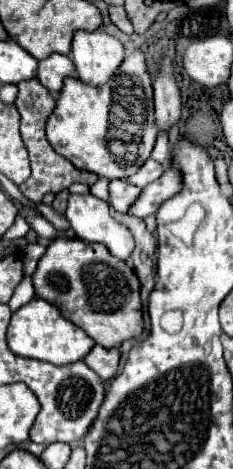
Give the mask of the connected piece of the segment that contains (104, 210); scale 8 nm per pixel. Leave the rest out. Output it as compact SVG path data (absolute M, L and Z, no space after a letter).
M91 193L87 195L69 195L69 205L65 217L71 223L77 239L89 243L101 243L121 261L131 257L135 249L135 241L131 239L131 231L117 223L111 213L109 205Z

